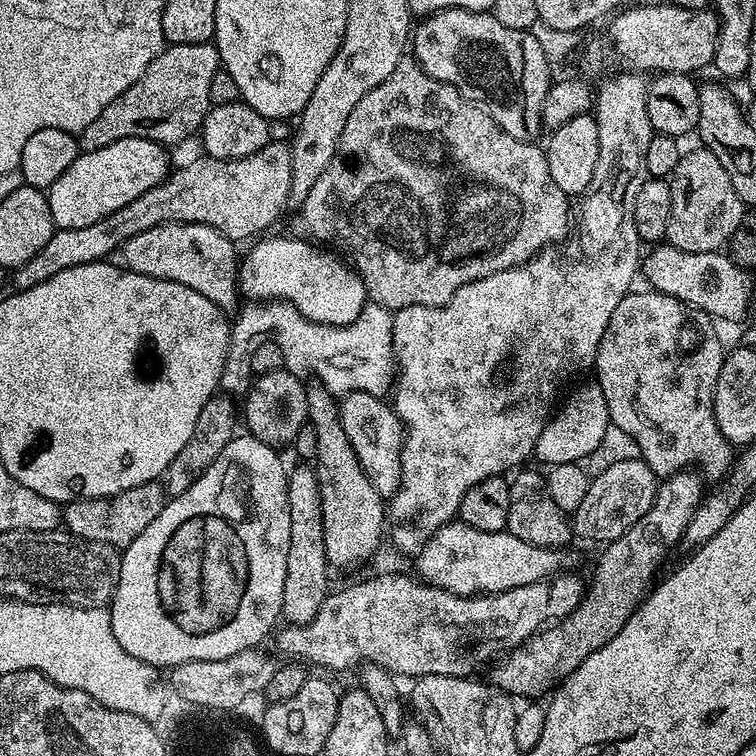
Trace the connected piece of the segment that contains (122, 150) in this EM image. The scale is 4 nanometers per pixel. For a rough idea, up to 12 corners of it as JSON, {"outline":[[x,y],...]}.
{"outline":[[118,138],[46,190],[56,228],[90,226],[170,175],[165,145]]}

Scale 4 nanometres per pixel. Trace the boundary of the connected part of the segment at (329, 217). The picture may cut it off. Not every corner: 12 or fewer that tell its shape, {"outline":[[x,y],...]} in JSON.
{"outline":[[405,58],[302,211],[438,307],[570,232],[539,143]]}

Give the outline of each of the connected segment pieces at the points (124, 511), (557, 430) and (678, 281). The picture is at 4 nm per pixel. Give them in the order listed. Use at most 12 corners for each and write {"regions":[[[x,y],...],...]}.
{"regions":[[[163,483],[72,500],[72,536],[123,550],[162,514]],[[595,382],[553,411],[534,456],[580,464],[610,423]],[[655,245],[653,291],[713,319],[742,319],[752,278],[721,251]]]}

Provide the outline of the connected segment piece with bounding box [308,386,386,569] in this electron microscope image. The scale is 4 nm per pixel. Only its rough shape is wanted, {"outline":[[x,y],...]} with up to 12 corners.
{"outline":[[308,388],[326,558],[364,564],[386,504],[342,430],[337,397]]}

